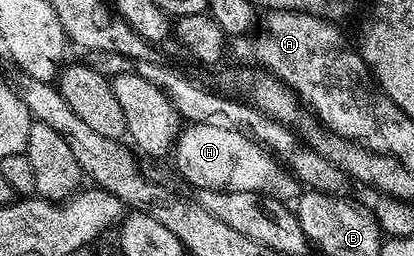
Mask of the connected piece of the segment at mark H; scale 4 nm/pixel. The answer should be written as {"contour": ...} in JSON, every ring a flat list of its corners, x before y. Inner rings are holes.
{"contour":[[192,123,186,125,173,144,171,159,177,170,198,191,223,190,226,192,260,192,282,200,298,197,299,183,278,161,277,155,252,138,230,129,214,125]]}

